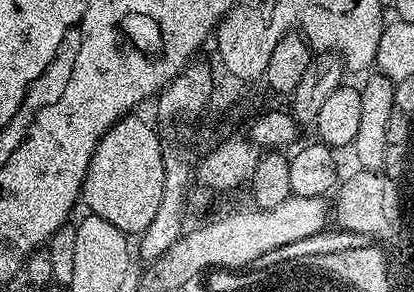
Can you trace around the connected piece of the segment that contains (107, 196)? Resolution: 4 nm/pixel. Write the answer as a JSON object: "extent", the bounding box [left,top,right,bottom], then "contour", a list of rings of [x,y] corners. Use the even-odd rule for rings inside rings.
{"extent":[81,114,165,233],"contour":[[[137,114],[115,121],[95,146],[95,154],[87,166],[81,200],[89,207],[88,211],[123,233],[145,232],[163,202],[165,150],[160,134]]]}

